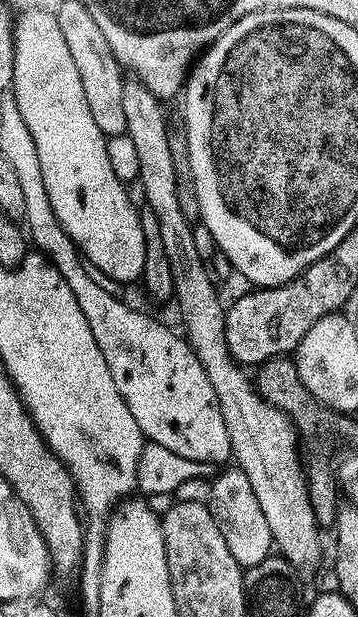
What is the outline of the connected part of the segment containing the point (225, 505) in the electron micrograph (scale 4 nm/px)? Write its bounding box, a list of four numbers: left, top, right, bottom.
[208,468,275,568]

